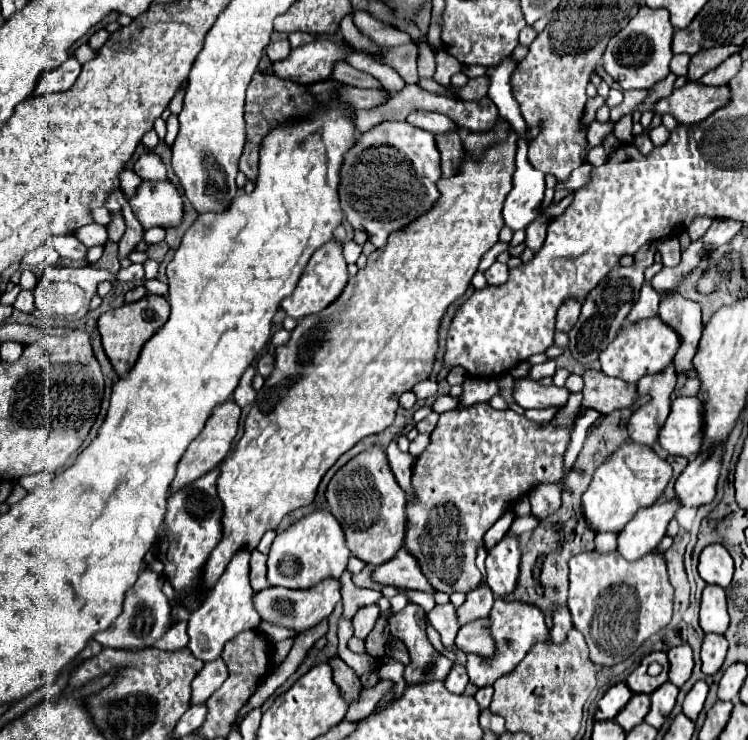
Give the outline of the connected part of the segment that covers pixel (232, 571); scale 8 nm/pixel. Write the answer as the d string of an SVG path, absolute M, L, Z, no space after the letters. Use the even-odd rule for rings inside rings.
M241 550L235 554L235 558L229 562L223 576L217 580L213 590L207 594L203 604L191 612L187 622L187 634L189 634L189 650L195 654L195 658L203 662L211 662L221 656L223 646L241 634L243 630L255 628L255 624L261 622L255 606L253 606L253 590L249 586L249 558L251 554L247 550Z

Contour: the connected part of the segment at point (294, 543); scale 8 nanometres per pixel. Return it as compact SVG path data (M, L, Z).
M315 510L277 534L267 558L267 578L271 586L311 588L325 578L339 578L347 568L349 556L345 534L337 518L329 510Z

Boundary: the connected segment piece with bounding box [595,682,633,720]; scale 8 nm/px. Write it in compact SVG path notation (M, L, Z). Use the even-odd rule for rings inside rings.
M619 682L619 684L611 686L605 692L605 696L599 700L595 720L613 720L619 714L619 710L629 702L631 696L633 696L633 692L627 688L627 684Z

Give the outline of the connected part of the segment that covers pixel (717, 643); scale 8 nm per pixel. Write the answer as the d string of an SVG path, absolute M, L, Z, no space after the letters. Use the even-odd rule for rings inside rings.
M707 634L701 648L701 660L703 660L703 674L715 674L727 654L727 640L721 634Z

